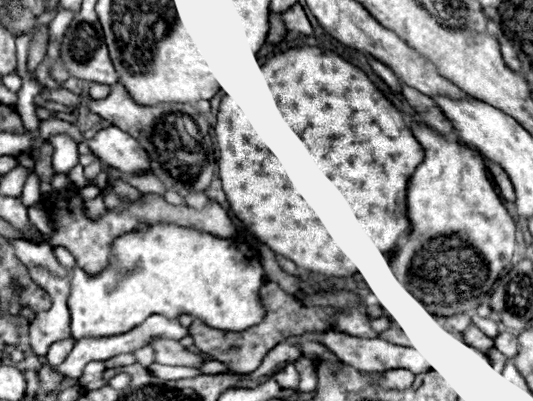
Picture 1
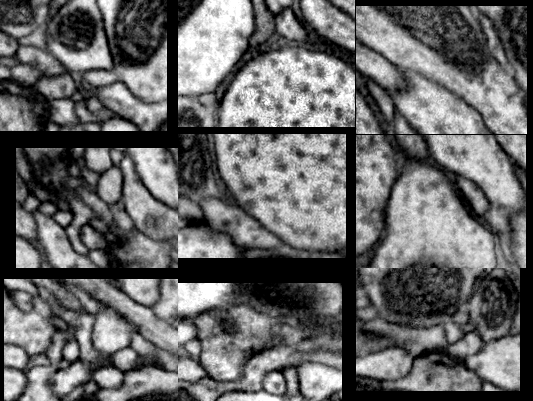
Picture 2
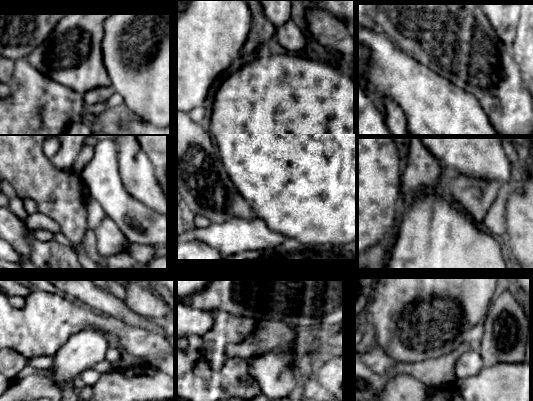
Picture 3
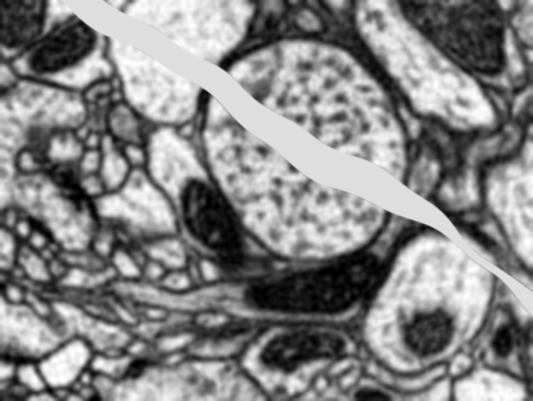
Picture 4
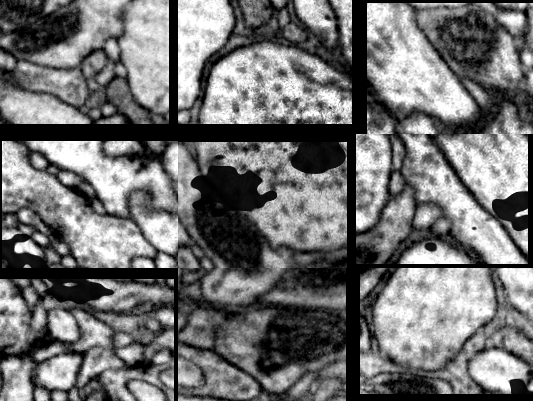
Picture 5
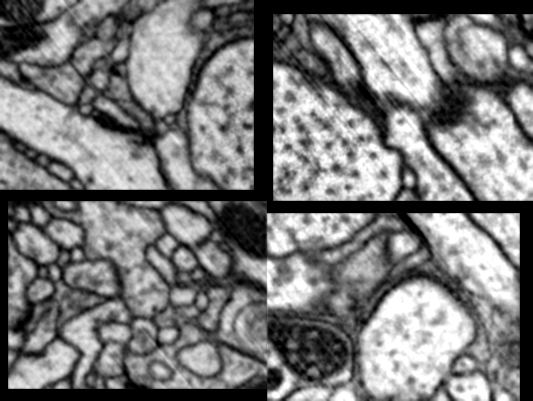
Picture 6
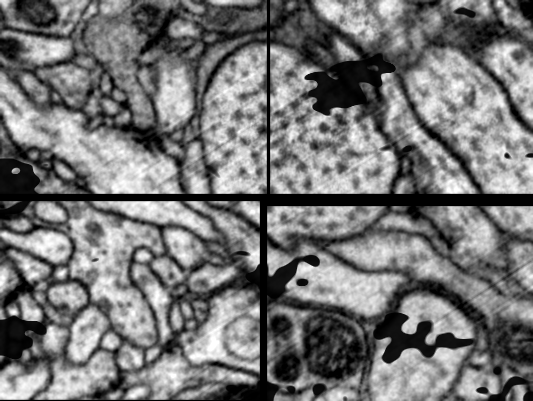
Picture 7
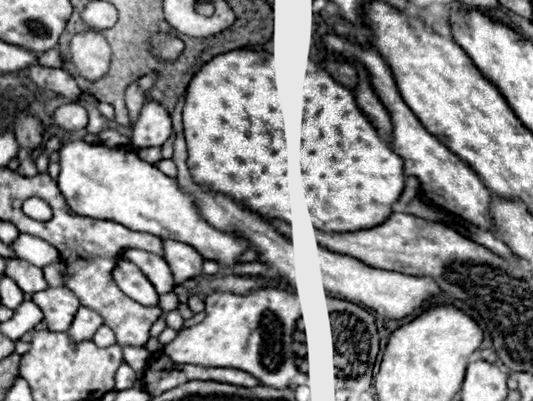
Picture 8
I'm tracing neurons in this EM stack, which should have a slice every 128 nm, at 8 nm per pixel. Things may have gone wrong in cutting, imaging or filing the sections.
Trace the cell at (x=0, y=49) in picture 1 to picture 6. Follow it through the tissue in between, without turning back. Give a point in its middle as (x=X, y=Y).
(x=9, y=71)

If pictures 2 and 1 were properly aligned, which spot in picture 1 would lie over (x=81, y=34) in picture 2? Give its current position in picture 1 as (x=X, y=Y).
(x=78, y=47)

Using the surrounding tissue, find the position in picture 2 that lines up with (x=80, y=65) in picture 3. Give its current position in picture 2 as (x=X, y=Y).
(x=78, y=48)

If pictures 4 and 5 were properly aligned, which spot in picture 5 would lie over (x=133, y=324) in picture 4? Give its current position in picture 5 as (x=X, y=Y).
(x=138, y=322)

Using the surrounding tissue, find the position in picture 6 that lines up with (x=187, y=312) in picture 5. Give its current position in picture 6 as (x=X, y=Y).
(x=205, y=300)

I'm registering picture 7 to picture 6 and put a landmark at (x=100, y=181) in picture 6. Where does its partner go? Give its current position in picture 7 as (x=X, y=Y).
(x=113, y=185)

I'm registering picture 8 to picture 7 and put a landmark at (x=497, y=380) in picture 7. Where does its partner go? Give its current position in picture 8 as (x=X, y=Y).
(x=504, y=375)

